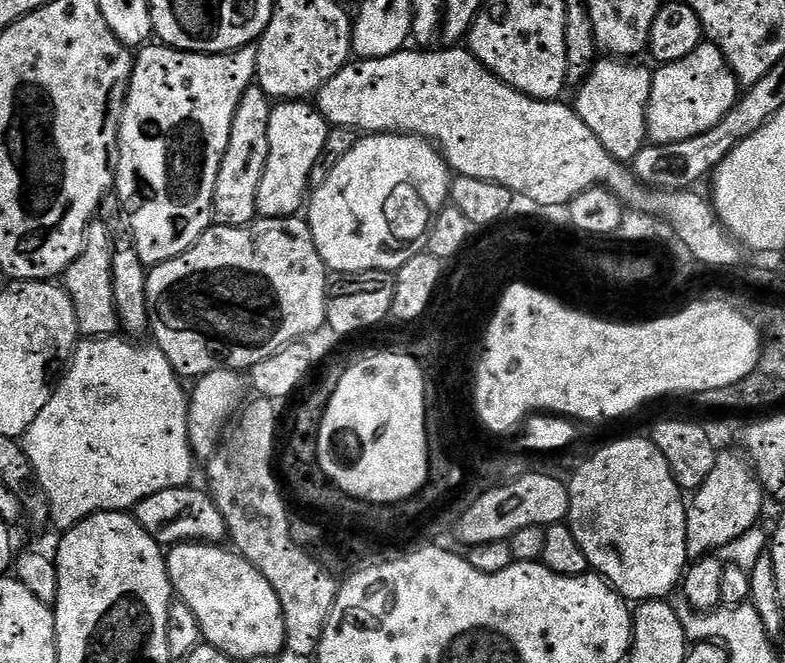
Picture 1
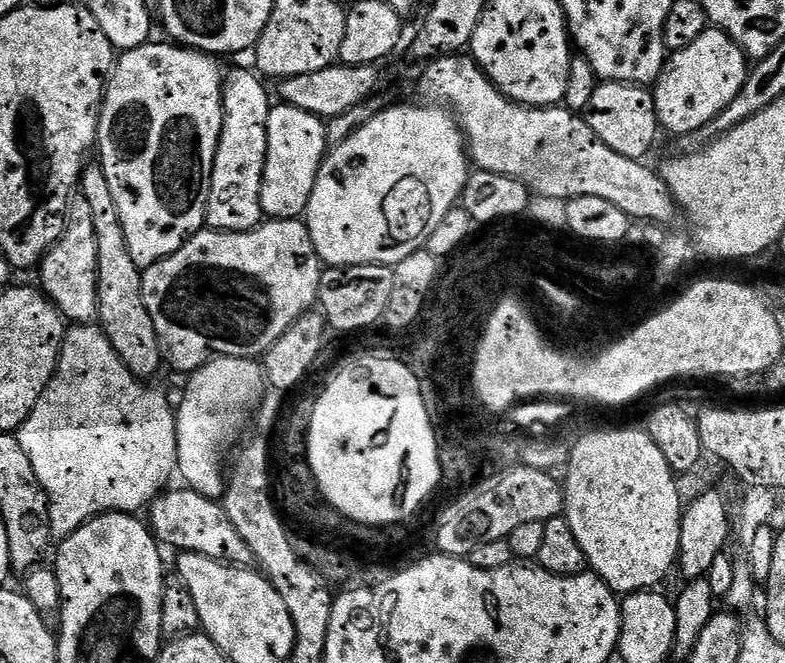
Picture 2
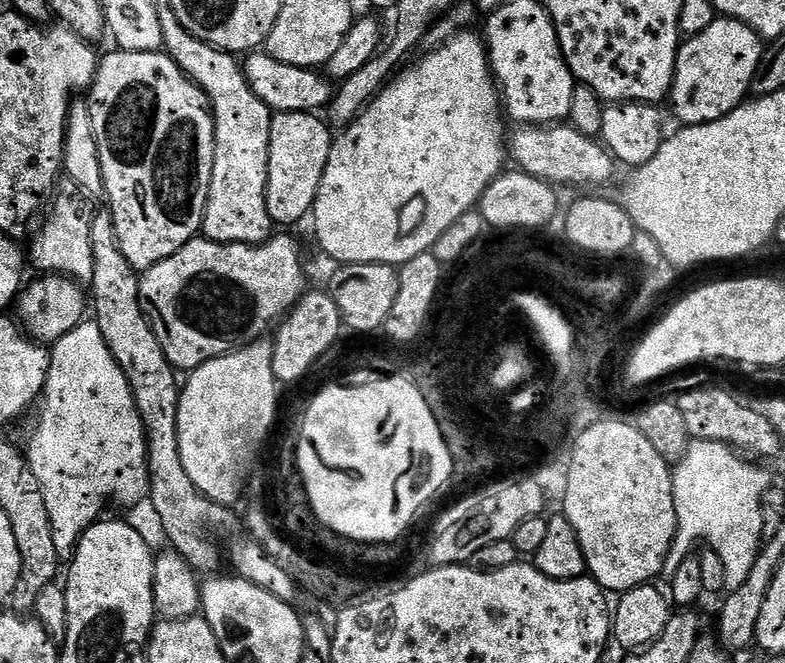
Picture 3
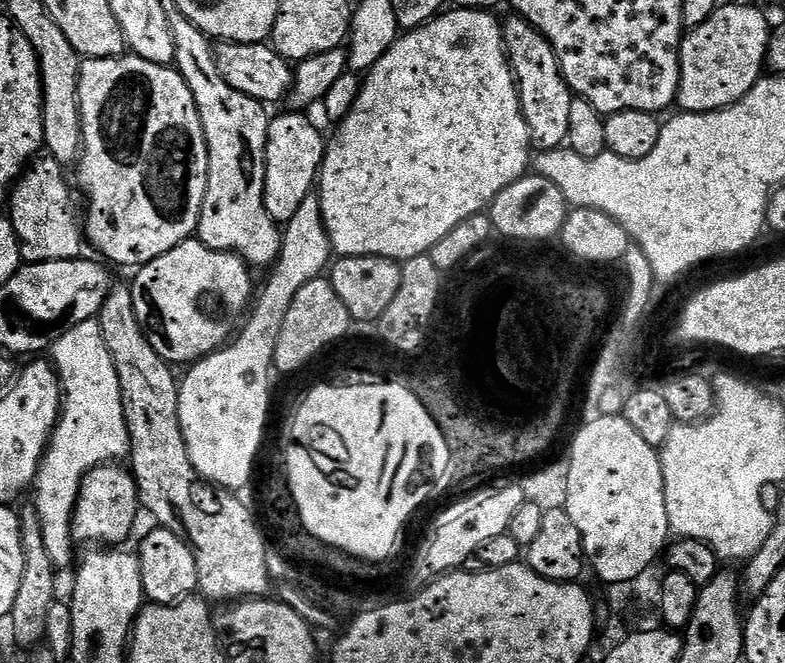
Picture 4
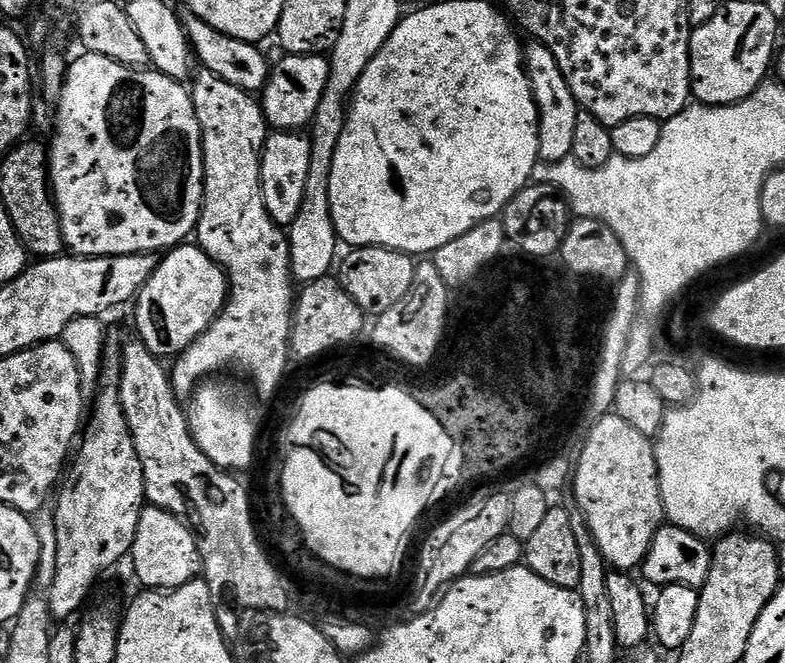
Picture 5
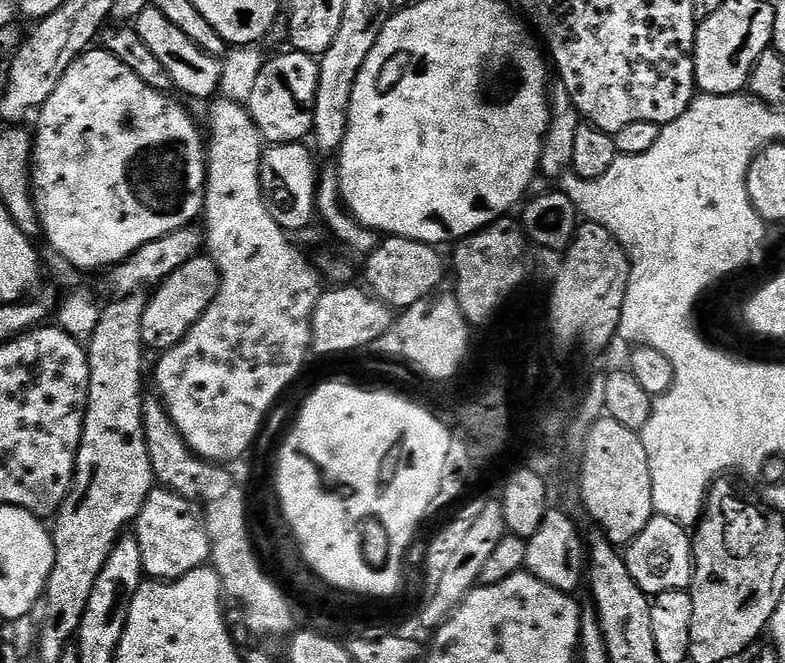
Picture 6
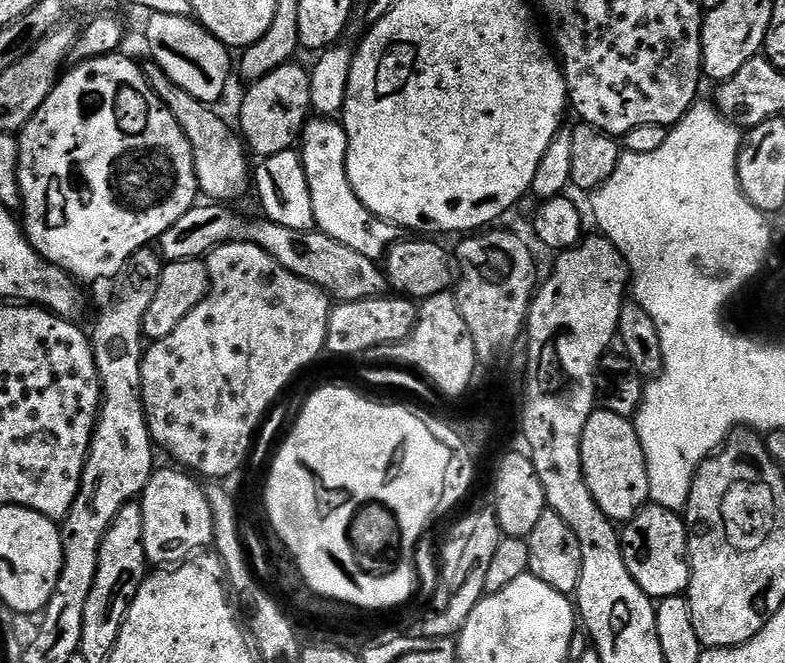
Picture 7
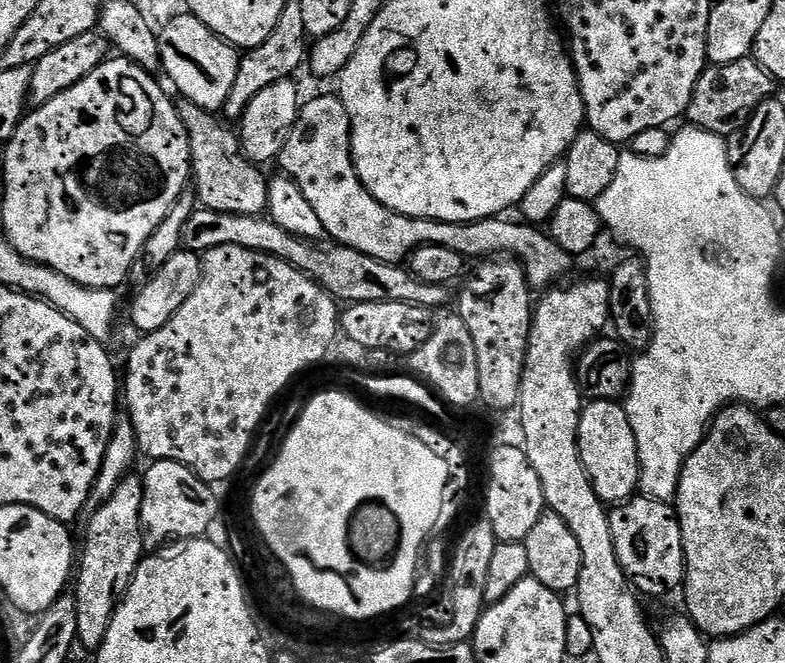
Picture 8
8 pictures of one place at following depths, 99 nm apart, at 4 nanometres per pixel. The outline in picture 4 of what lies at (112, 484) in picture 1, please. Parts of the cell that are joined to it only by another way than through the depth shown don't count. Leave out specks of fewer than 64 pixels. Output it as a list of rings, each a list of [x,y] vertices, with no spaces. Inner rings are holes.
[[[99,319],[78,322],[78,326],[66,329],[53,342],[50,359],[60,375],[62,409],[34,485],[34,507],[39,514],[50,562],[54,562],[57,570],[64,570],[73,567],[72,555],[78,551],[72,538],[72,516],[76,513],[84,479],[95,468],[123,461],[120,459],[129,455],[132,439],[124,413],[120,375],[102,336]]]

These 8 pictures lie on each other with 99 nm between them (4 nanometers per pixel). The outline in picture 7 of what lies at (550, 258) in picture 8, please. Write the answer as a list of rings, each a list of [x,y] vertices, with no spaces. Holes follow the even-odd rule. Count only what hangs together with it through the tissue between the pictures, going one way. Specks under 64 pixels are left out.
[[[336,118],[309,119],[300,133],[298,151],[310,186],[316,228],[334,238],[334,242],[342,242],[342,246],[350,246],[350,250],[366,254],[366,258],[379,261],[387,257],[388,249],[401,239],[402,229],[366,210],[358,194],[354,194],[354,186],[350,186],[350,178],[346,174],[348,139],[343,123]]]

